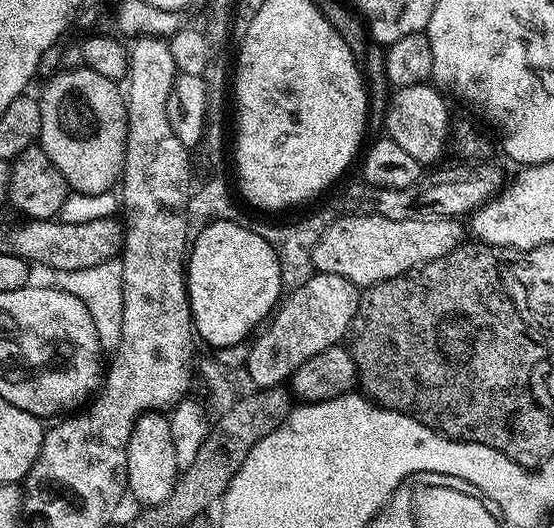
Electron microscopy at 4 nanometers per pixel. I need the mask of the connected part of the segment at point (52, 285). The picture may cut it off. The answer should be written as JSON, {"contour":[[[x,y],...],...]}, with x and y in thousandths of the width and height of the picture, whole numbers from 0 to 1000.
{"contour":[[[218,491],[190,492],[153,511],[97,511],[78,498],[54,500],[52,534],[58,547],[108,547],[144,564],[166,598],[177,644],[188,663],[213,657],[222,633],[222,500]]]}

